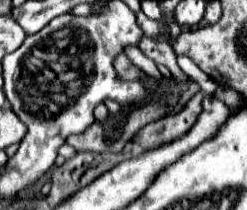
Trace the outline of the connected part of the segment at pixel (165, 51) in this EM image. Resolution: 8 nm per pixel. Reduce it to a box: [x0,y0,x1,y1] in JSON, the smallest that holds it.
[139,37,187,83]

